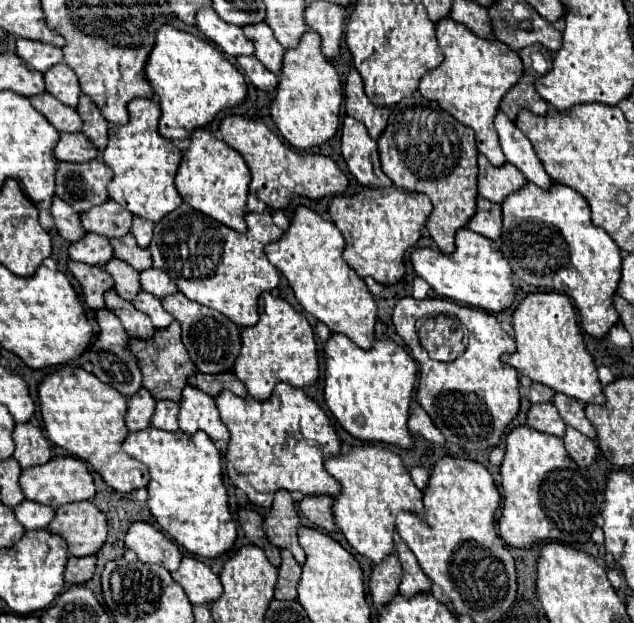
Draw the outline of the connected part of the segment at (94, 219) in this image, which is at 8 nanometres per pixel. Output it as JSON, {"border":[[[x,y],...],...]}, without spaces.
{"border":[[[109,200],[81,214],[81,222],[87,232],[95,232],[107,238],[121,238],[131,230],[133,214],[125,210],[121,204]]]}

